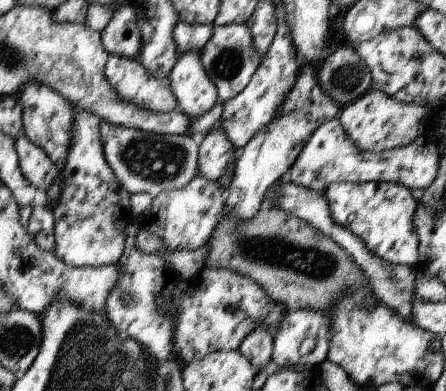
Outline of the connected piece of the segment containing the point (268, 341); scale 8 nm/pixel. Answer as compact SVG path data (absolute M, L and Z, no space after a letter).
M259 325L241 341L238 350L252 362L253 368L259 372L272 360L273 336L270 335L266 325Z

